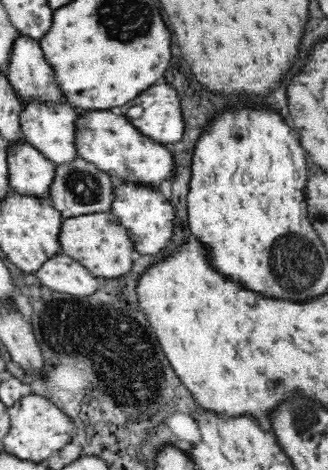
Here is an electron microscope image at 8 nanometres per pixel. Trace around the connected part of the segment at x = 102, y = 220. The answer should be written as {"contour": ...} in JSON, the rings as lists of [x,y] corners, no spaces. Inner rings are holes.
{"contour":[[[112,212],[88,213],[63,218],[58,233],[59,249],[82,264],[93,276],[114,279],[132,269],[132,251],[135,247],[126,228],[118,224]]]}

